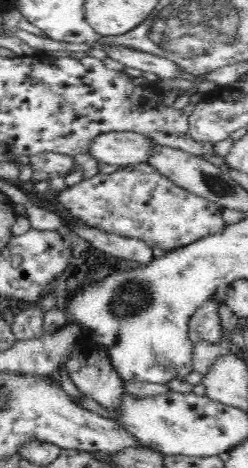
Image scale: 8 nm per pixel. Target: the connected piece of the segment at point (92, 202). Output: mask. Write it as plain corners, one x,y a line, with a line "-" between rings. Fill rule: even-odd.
147,163
130,165
110,174
97,173
93,178
83,179
79,184
59,192
57,204
63,206
59,214
71,222
87,224
99,231
115,234
124,238
135,238
145,242
151,248
161,248
168,252
186,244
195,243
204,237
223,231
226,224
222,210
214,203
176,186
173,181
163,176

